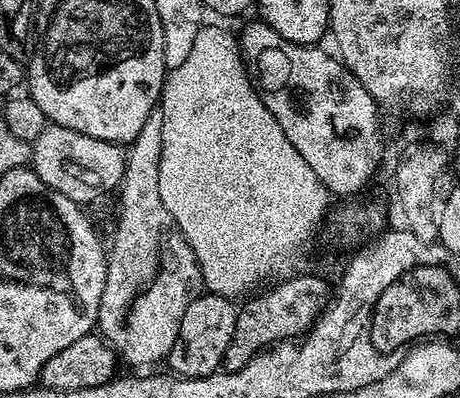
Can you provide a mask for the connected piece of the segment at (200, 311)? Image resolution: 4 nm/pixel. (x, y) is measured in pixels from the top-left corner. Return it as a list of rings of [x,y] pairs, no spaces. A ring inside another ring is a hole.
[[[203,292],[193,300],[181,319],[177,331],[176,342],[165,362],[170,373],[181,378],[204,378],[216,373],[223,365],[225,348],[229,348],[229,340],[233,340],[233,328],[237,306],[230,298],[222,298],[210,292]]]

